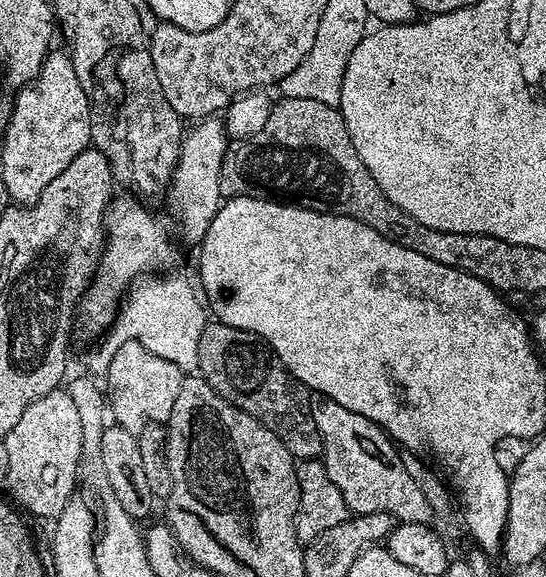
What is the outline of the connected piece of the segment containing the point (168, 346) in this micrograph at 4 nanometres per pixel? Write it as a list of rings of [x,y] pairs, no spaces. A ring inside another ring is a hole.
[[[142,276],[128,287],[123,305],[114,318],[111,329],[104,335],[105,347],[93,354],[93,362],[101,372],[108,371],[114,350],[124,342],[143,344],[147,352],[155,352],[155,356],[171,360],[171,364],[183,372],[197,370],[199,336],[203,336],[203,328],[207,325],[206,307],[198,291],[189,287],[187,279],[165,277],[169,276]]]

